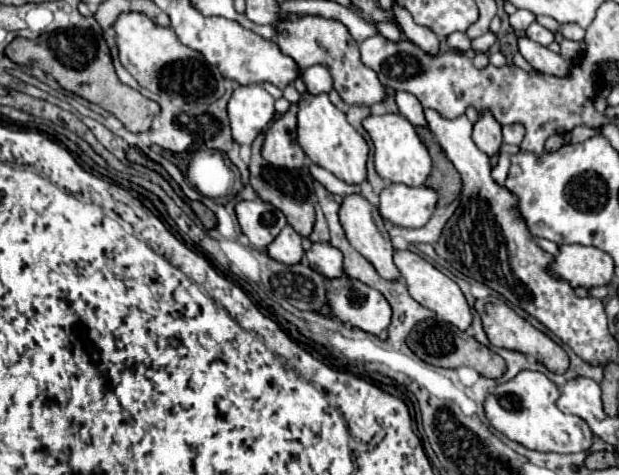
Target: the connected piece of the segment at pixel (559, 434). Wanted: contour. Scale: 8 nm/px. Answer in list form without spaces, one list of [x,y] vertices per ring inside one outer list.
[[[521,371],[515,379],[493,389],[485,401],[485,415],[499,433],[525,445],[527,449],[543,453],[589,451],[593,443],[593,431],[581,417],[567,415],[557,407],[559,395],[559,387],[547,375],[539,371]]]

